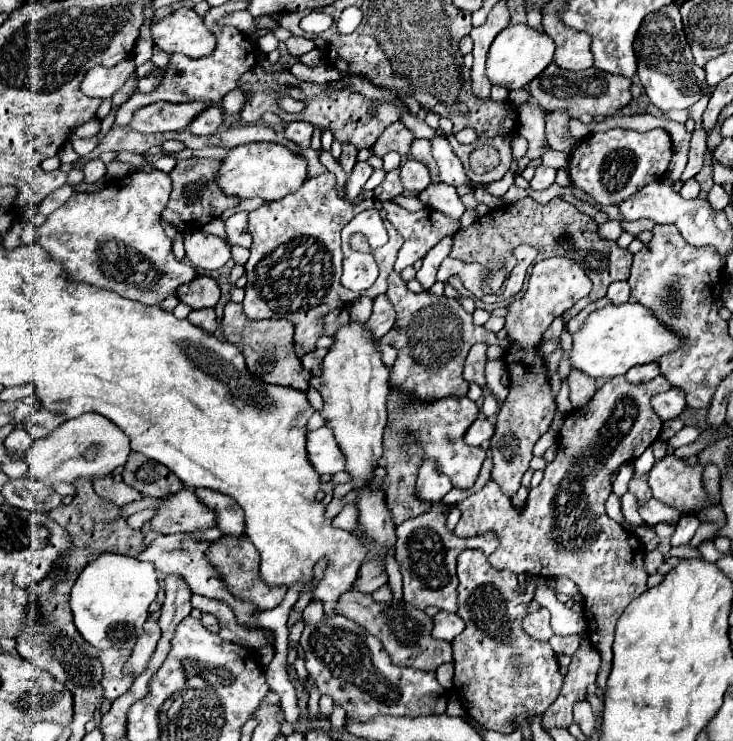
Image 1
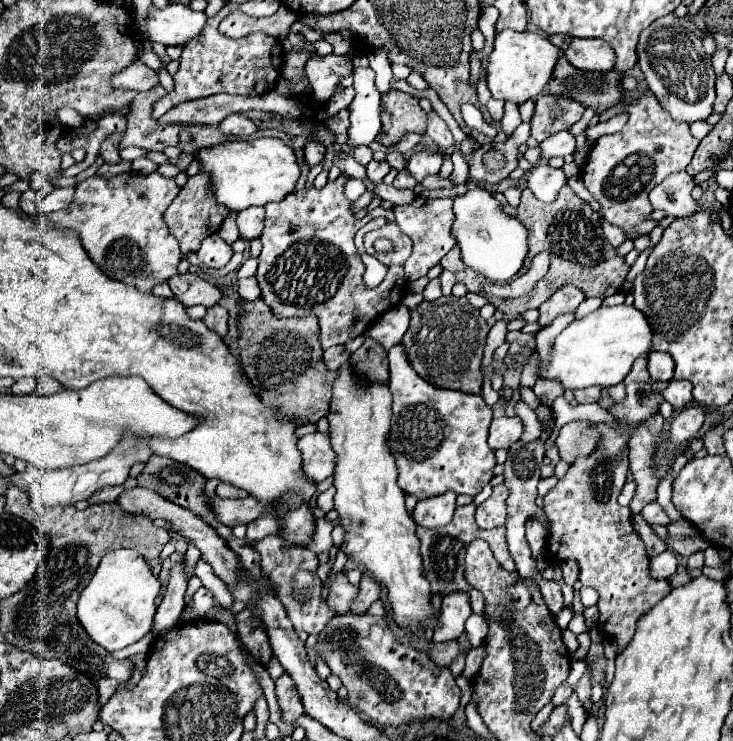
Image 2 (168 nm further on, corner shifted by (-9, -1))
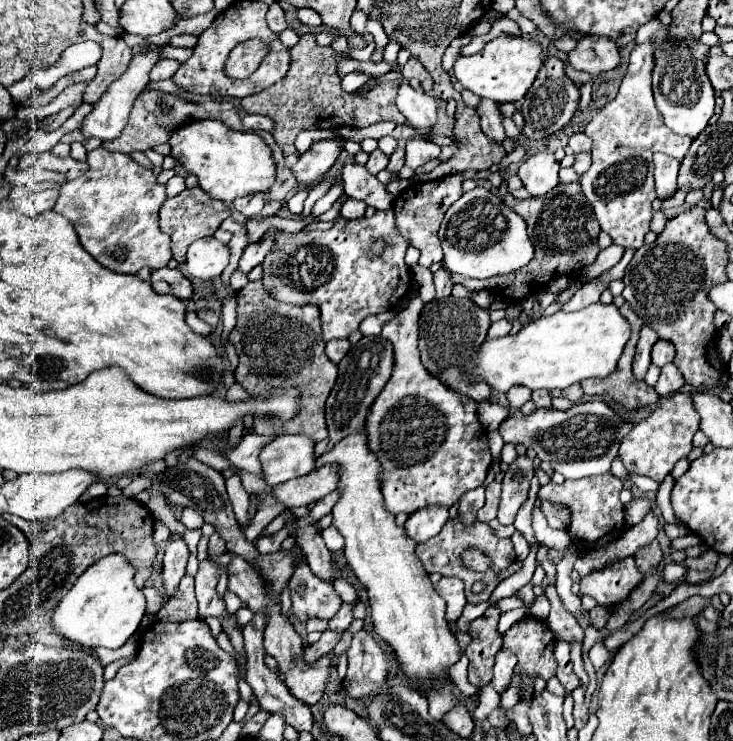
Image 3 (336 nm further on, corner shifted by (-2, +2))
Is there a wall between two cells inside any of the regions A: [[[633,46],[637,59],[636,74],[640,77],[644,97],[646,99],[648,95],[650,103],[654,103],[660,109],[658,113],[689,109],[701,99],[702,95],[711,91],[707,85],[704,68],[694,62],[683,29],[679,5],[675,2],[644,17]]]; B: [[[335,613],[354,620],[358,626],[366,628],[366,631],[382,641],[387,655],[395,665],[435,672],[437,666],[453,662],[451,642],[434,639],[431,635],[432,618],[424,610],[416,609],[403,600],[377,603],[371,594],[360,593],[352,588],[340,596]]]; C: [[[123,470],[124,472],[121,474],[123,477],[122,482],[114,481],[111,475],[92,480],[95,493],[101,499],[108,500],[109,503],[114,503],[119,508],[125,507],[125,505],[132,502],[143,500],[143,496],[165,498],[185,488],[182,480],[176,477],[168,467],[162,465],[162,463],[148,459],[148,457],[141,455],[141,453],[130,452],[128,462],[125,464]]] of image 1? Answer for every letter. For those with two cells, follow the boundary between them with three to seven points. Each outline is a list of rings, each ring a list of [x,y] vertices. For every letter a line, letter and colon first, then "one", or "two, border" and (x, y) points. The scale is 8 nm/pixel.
A: one
B: one
C: two, border (122, 482), (135, 488), (143, 495)

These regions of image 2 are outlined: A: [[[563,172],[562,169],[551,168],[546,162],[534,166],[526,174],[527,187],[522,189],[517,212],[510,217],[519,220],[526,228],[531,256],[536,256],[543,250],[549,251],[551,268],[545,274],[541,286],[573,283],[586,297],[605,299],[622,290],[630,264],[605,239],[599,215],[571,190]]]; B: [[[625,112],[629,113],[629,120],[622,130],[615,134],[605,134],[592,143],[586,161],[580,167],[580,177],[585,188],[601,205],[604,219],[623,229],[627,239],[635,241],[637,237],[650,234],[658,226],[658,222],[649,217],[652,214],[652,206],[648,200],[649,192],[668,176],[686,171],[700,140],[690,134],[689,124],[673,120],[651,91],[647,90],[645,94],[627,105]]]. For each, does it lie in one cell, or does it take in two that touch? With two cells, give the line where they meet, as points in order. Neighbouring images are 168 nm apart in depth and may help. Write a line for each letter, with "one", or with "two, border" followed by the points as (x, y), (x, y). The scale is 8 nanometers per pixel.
A: two, border (566, 183), (550, 202), (538, 199), (527, 186)
B: one

